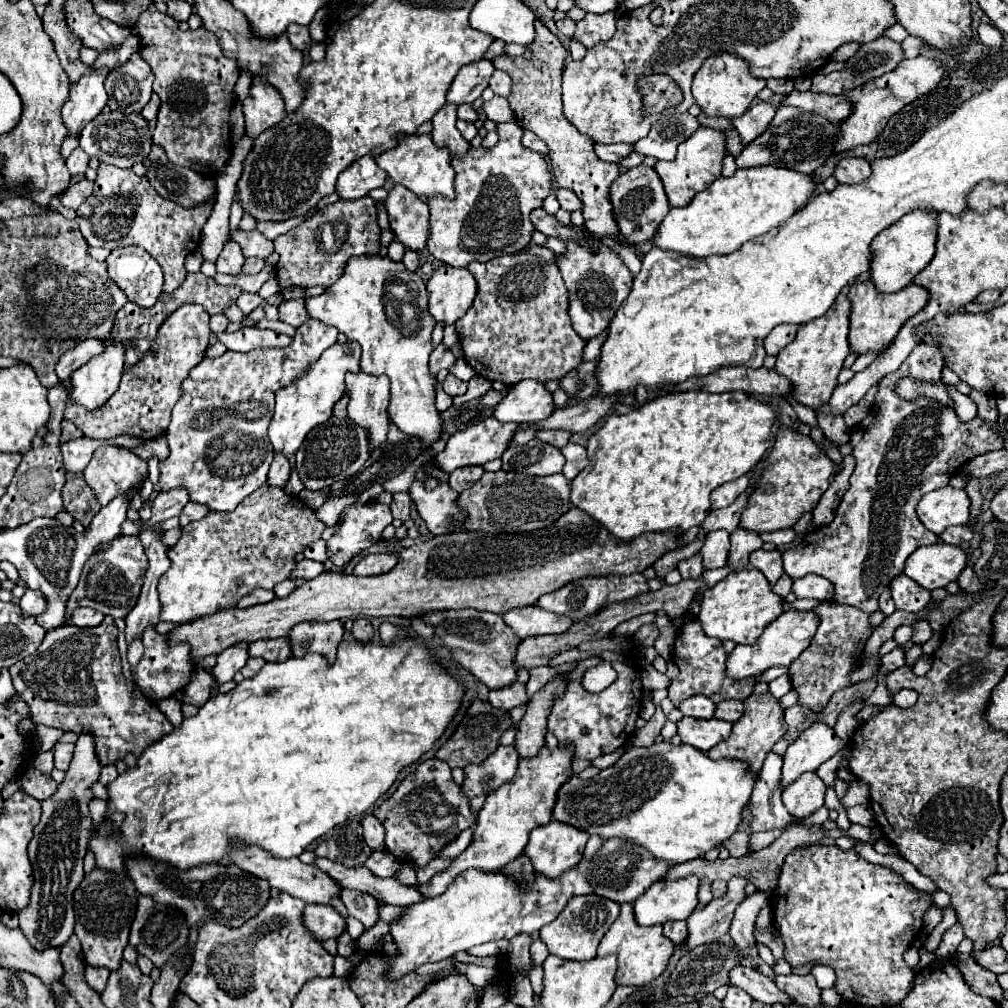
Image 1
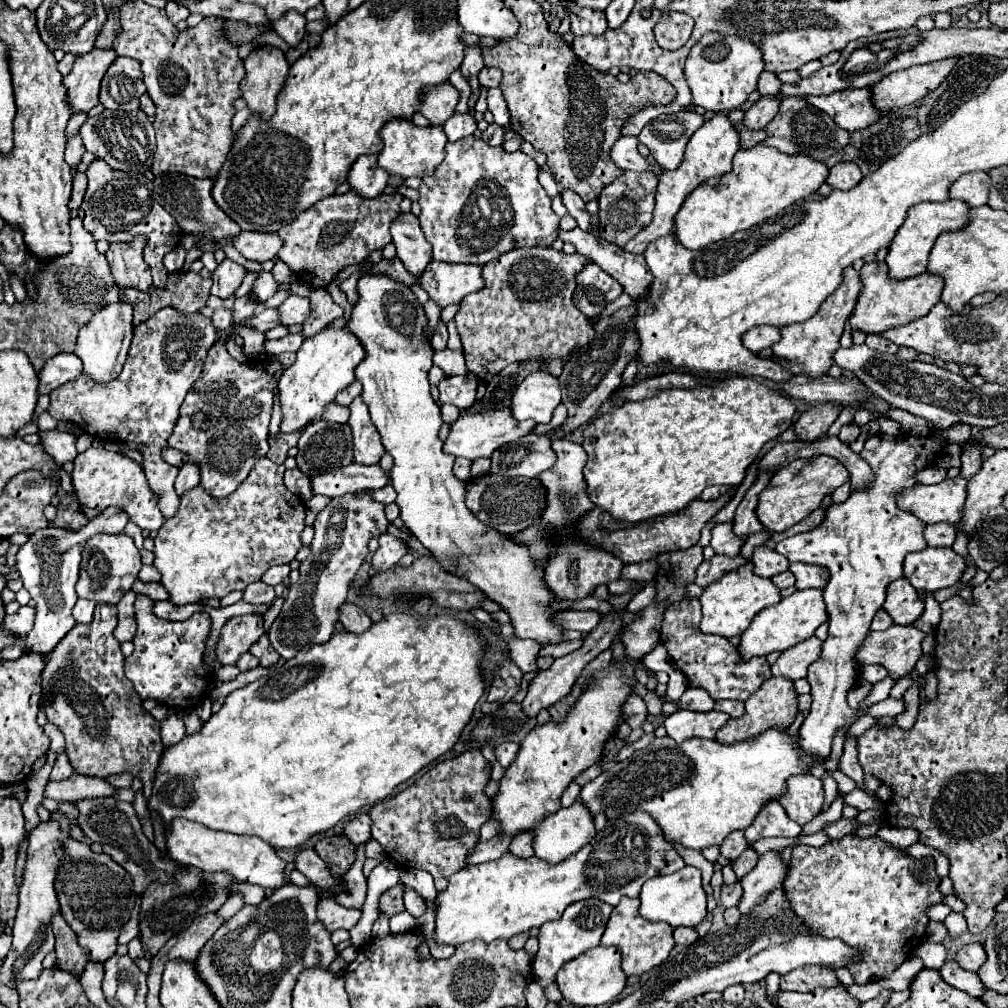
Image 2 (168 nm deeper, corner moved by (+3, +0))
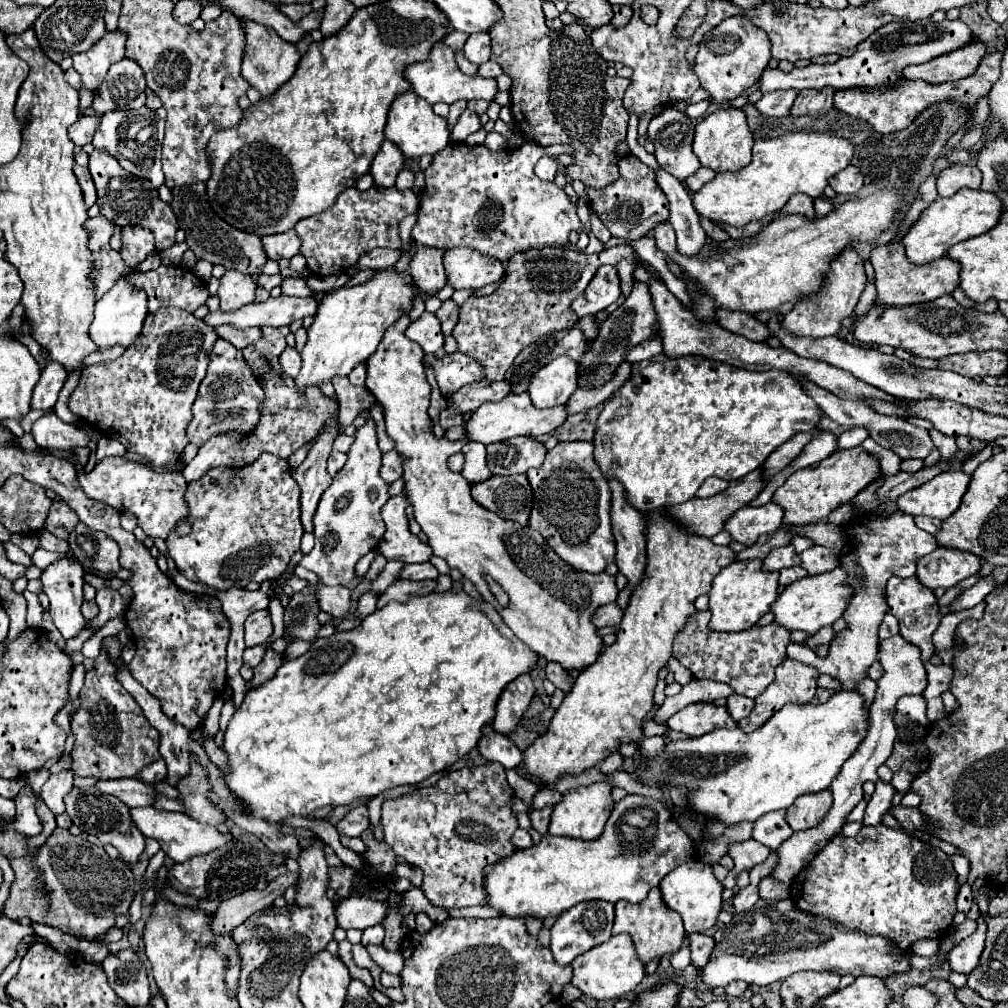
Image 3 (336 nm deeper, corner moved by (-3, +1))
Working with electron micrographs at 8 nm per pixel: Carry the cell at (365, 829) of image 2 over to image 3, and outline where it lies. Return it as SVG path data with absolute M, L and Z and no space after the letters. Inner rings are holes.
M357 805L353 807L337 825L339 835L347 837L359 837L367 827L369 827L369 815L367 815L367 805Z

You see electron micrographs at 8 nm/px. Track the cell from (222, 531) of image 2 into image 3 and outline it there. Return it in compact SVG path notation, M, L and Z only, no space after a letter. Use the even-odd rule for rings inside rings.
M263 453L255 463L241 467L239 471L227 467L213 467L199 481L189 483L185 499L189 503L189 515L193 531L187 537L171 535L167 539L169 553L175 565L191 581L201 581L217 587L219 591L231 587L245 587L251 581L263 583L265 579L279 577L303 537L303 527L299 521L299 487L293 483L291 467L285 459Z

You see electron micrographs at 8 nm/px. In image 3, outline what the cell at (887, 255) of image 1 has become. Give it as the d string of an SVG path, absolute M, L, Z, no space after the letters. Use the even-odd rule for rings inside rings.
M963 187L951 197L937 197L917 219L917 223L909 229L909 233L903 239L905 253L913 263L931 263L947 253L947 249L955 243L961 243L969 237L977 237L981 233L987 233L999 223L999 217L1003 213L1003 203L993 195L991 191L983 189L969 189Z

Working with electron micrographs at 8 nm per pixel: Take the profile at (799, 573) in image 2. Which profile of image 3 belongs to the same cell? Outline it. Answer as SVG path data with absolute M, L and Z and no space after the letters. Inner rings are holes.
M813 545L811 549L801 553L801 567L807 569L809 575L817 575L817 573L825 573L831 571L839 565L839 559L835 557L835 553L827 547L821 545Z

